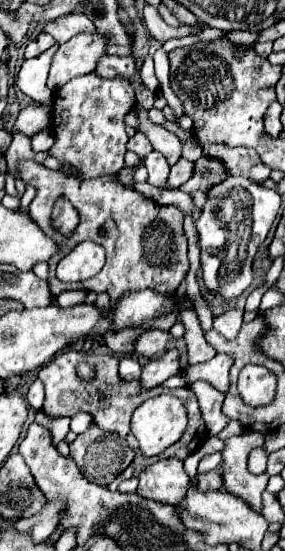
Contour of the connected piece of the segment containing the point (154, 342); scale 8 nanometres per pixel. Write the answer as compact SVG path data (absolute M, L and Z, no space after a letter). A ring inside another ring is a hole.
M146 329L136 341L134 341L134 357L154 357L164 353L166 349L180 349L182 351L182 369L188 365L186 361L186 345L184 339L172 339L170 333L160 329Z

